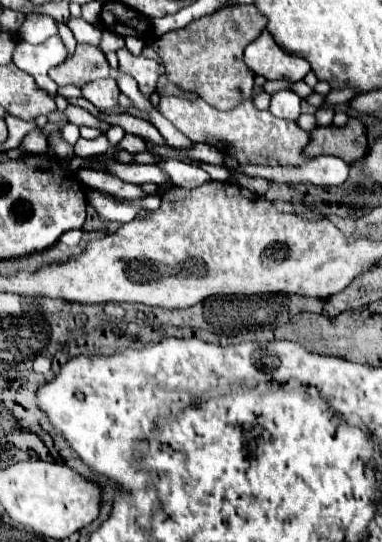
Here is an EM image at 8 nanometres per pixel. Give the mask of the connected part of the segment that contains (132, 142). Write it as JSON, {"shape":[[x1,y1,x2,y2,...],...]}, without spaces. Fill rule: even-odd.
{"shape":[[127,133,127,135,121,139,121,143,115,147,115,151,113,151,113,153,107,153,107,155,113,157,119,149,125,149,125,151,129,151,129,153,143,153,143,151,147,151,147,145,145,145,145,141,143,141,141,137]]}

